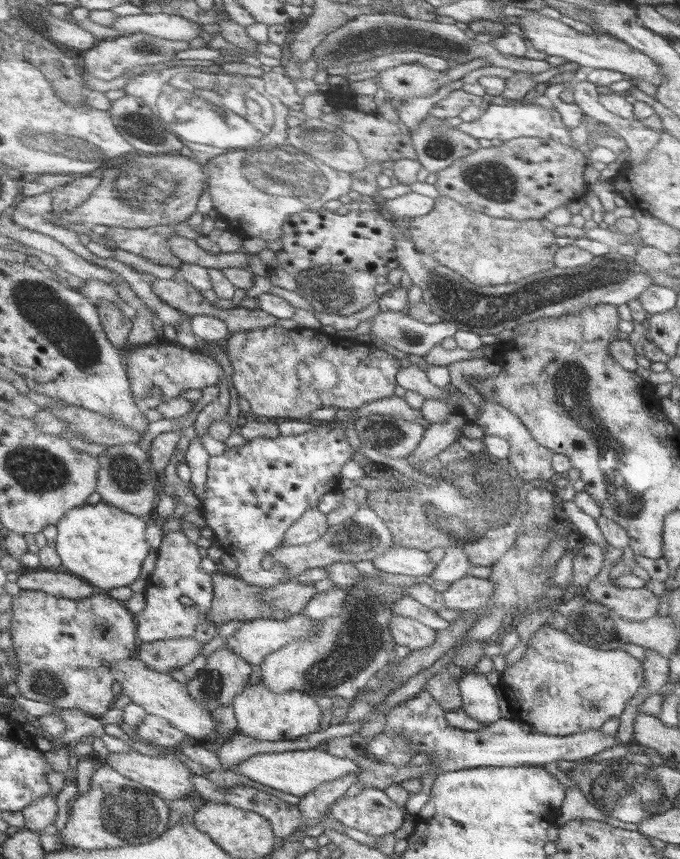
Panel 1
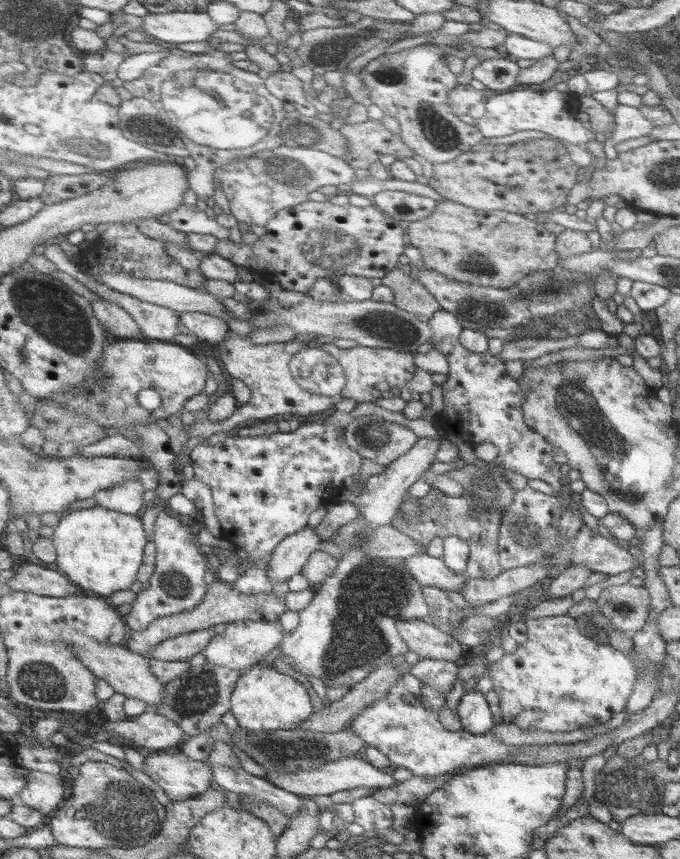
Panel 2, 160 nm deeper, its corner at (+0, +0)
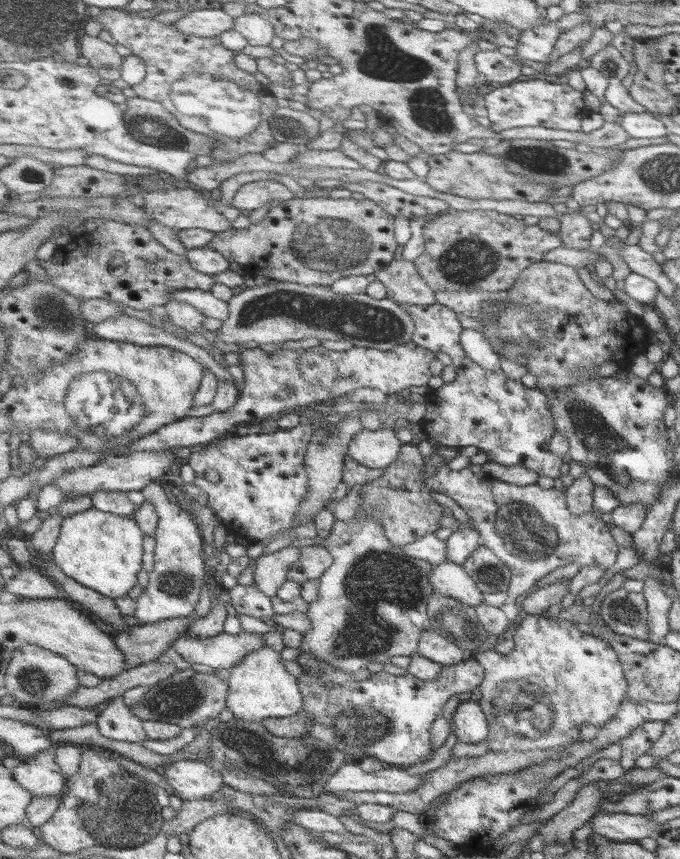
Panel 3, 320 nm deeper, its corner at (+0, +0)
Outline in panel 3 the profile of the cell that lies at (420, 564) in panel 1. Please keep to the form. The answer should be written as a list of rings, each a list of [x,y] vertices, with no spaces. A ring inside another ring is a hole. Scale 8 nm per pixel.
[[[450,561],[434,567],[430,575],[430,584],[437,593],[476,607],[485,601],[484,594],[476,587],[461,565]]]

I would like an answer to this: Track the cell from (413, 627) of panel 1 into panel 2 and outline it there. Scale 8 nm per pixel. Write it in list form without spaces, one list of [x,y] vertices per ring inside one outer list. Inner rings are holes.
[[[427,619],[402,620],[398,630],[409,650],[421,659],[455,663],[461,658],[462,646],[452,634],[430,624]]]

